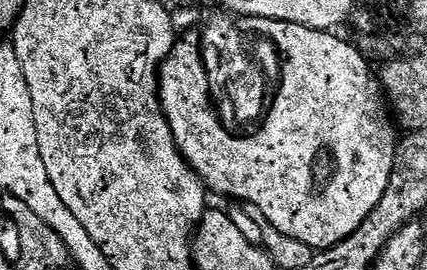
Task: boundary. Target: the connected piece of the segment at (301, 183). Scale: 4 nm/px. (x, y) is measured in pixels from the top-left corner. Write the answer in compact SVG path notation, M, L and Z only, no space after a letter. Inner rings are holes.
M264 19L260 20L256 29L262 32L262 36L271 36L271 39L284 46L286 54L283 65L284 80L280 83L279 91L274 92L265 118L258 124L258 126L260 125L259 131L253 132L252 135L230 135L222 127L224 124L217 118L211 92L207 89L207 74L202 62L197 61L196 40L194 43L191 39L180 38L174 49L167 54L167 60L159 69L159 100L163 106L165 117L169 121L169 129L173 133L173 141L177 145L177 149L183 154L184 161L199 175L199 180L202 181L208 192L215 194L216 191L219 195L228 195L229 198L235 199L231 201L238 201L240 204L252 203L257 205L257 209L261 209L261 213L265 213L265 217L269 221L269 225L273 225L273 229L278 229L279 232L294 237L296 241L305 241L305 245L309 245L316 252L325 251L328 247L337 245L341 241L345 241L345 237L352 235L361 225L361 221L365 221L365 217L369 217L369 213L373 213L377 201L381 201L381 197L385 197L385 189L389 185L389 177L393 173L393 165L395 164L397 146L395 131L397 132L397 127L389 114L383 88L379 86L376 72L373 67L371 71L370 65L367 64L370 63L368 56L364 55L354 42L346 43L345 40L338 39L338 34L309 29L305 25L293 25L289 21Z

